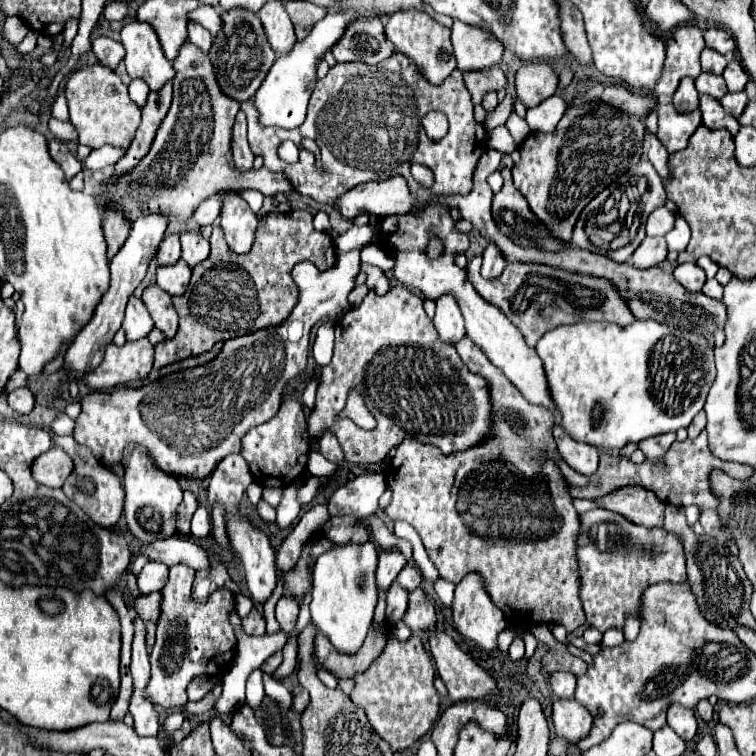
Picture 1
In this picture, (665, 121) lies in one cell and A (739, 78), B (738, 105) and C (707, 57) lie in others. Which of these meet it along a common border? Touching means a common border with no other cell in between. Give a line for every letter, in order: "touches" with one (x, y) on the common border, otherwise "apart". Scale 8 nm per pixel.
A: apart
B: apart
C: apart

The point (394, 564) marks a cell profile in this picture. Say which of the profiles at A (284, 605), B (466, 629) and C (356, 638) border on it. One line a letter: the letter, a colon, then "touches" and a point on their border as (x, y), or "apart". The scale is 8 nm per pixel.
A: apart
B: apart
C: touches (375, 571)

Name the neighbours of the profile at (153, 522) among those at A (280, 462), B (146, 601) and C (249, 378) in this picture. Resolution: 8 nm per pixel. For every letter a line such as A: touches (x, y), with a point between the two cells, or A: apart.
A: apart
B: apart
C: touches (149, 455)

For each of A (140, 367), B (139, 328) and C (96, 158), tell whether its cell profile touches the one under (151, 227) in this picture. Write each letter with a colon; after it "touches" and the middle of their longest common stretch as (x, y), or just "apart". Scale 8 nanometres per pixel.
A: touches (99, 364)
B: touches (124, 310)
C: apart

